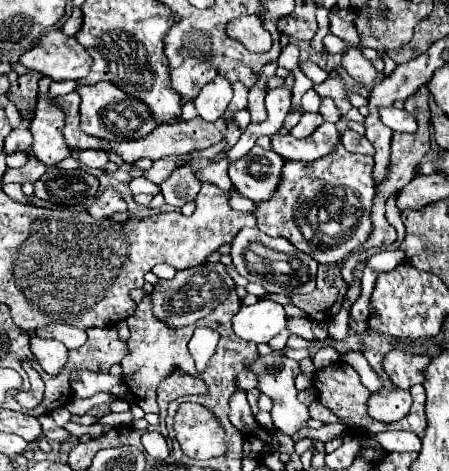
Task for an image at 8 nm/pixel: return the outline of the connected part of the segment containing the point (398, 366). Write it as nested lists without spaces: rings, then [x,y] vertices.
[[[391,351],[383,359],[383,369],[389,375],[393,389],[409,389],[411,385],[423,383],[427,365],[427,355],[413,355],[403,351]]]

